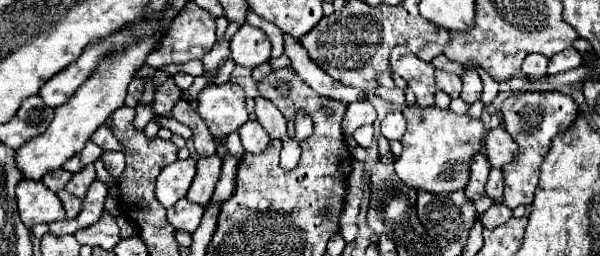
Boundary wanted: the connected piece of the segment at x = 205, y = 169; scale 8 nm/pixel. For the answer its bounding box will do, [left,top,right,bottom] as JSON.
[186,154,222,206]

